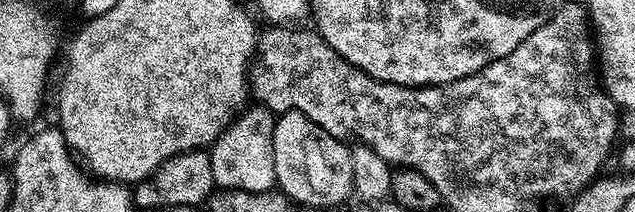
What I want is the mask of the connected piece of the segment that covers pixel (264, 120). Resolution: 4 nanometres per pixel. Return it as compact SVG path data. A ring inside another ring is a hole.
M263 106L251 108L237 115L209 149L213 180L219 189L260 192L277 185L273 152L275 115Z

